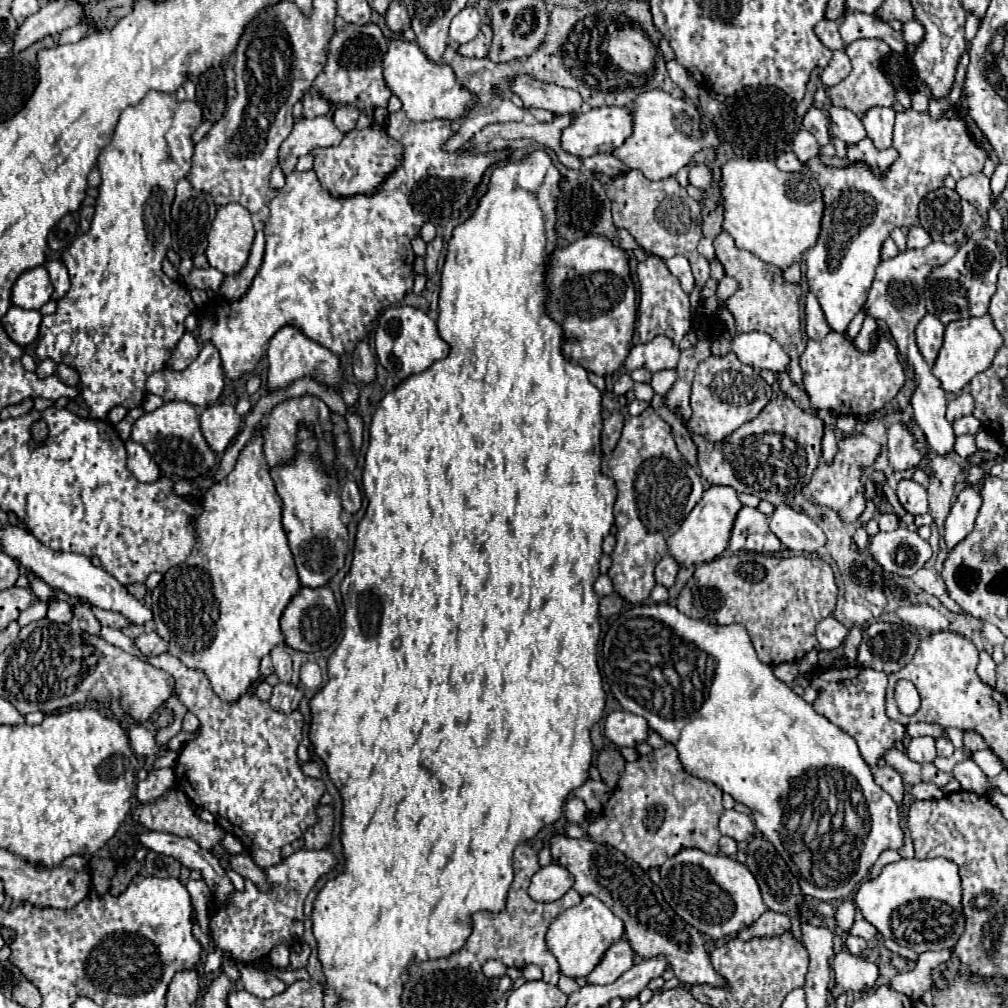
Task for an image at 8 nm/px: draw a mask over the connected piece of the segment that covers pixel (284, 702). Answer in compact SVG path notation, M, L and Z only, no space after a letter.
M277 683L273 687L273 695L269 699L271 707L277 711L295 711L299 701L303 697L303 691L291 683Z

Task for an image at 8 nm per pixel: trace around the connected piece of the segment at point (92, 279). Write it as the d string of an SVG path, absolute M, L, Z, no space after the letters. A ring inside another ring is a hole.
M149 91L138 105L127 107L119 117L111 143L97 157L101 185L91 229L79 235L61 255L71 277L71 289L57 301L57 311L43 317L35 353L39 359L49 357L56 363L73 365L83 379L87 377L87 405L93 419L105 419L115 405L133 409L143 403L145 379L165 367L185 333L185 317L195 311L189 291L161 271L161 261L171 245L169 223L175 185L189 175L191 145L195 145L191 135L201 121L203 109L197 101L179 101L175 95L161 91ZM59 334L61 345L56 349L55 337Z

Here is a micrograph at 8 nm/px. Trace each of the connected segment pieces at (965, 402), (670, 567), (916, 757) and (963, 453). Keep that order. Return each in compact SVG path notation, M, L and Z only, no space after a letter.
M963 393L955 399L951 399L947 405L947 421L949 423L953 423L959 417L971 415L971 413L973 413L973 397L969 393Z
M667 555L667 557L663 557L663 559L657 563L657 567L655 567L655 579L657 579L659 585L663 585L663 587L669 589L669 587L675 583L677 571L679 571L677 561Z
M915 737L907 745L907 755L917 763L931 763L935 759L933 737Z
M961 435L955 439L955 451L959 457L967 459L967 455L975 453L977 451L977 445L975 445L975 437L973 435Z

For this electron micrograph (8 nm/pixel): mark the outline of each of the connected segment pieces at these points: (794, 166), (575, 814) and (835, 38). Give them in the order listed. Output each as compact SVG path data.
M789 151L779 157L779 167L783 171L801 171L801 161L797 161L797 155L793 151Z
M569 797L567 799L567 805L565 805L565 817L571 821L571 823L585 823L587 821L587 807L581 799L577 797Z
M821 19L817 25L815 25L815 35L821 39L821 43L825 47L829 47L831 51L835 49L845 49L843 41L841 41L841 35L839 35L839 25L837 21L829 21L829 19Z

